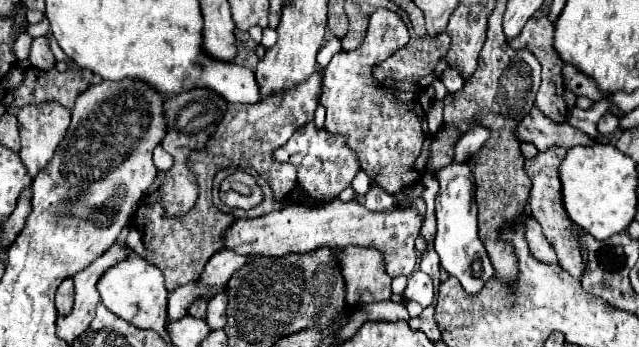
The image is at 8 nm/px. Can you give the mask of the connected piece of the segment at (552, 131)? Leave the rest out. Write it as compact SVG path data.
M531 108L523 122L517 124L515 136L521 142L531 142L537 150L547 150L555 144L563 148L573 148L575 144L595 144L595 140L573 130L567 122L551 124L551 120L547 120L547 116L543 116L543 112L539 112L537 108Z

